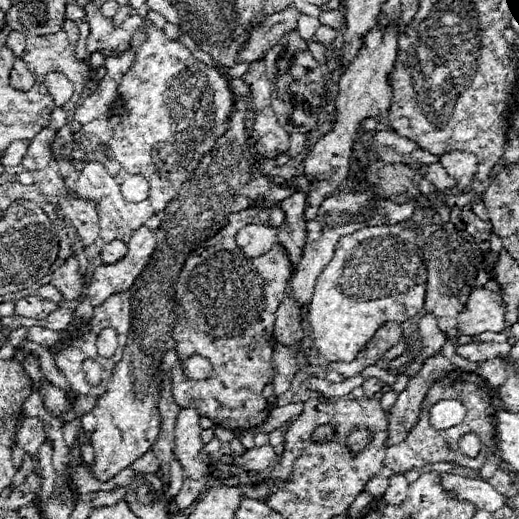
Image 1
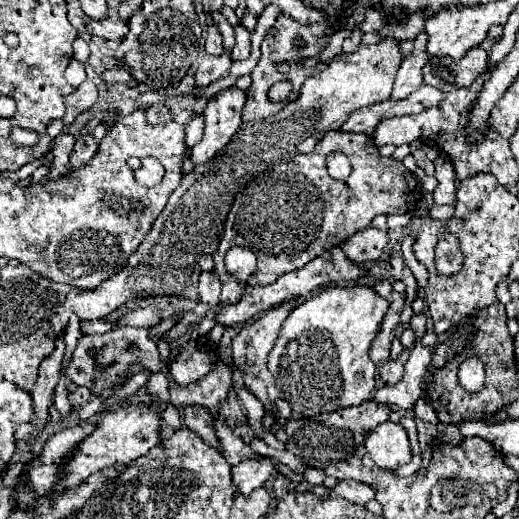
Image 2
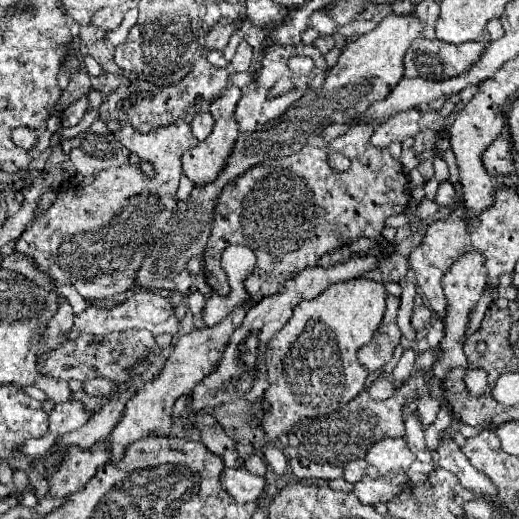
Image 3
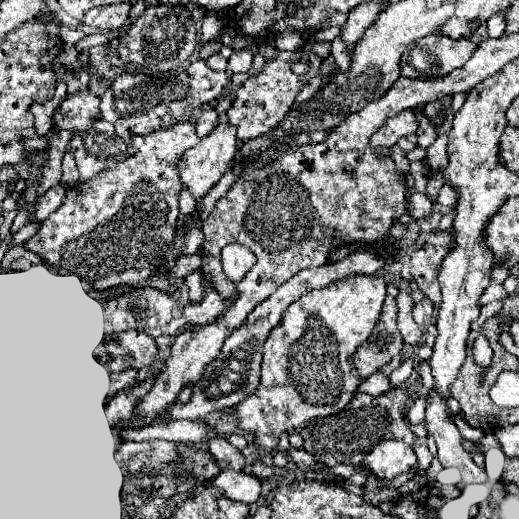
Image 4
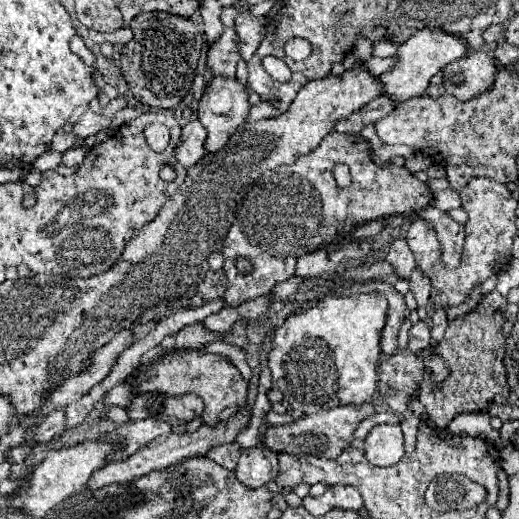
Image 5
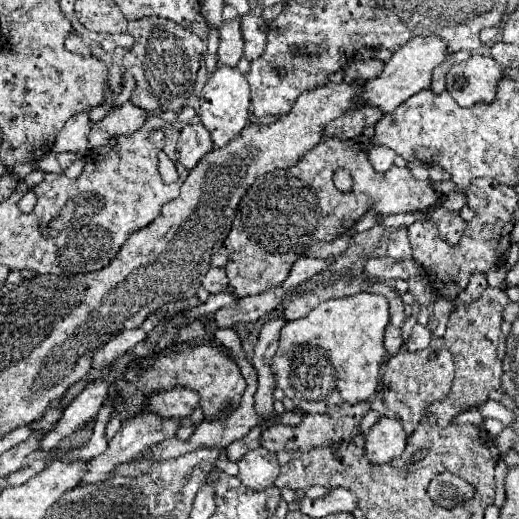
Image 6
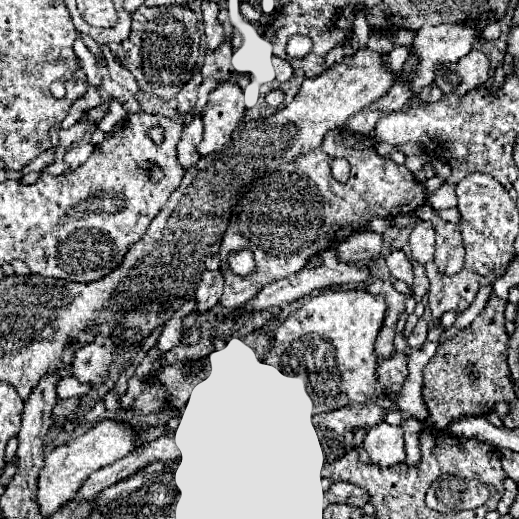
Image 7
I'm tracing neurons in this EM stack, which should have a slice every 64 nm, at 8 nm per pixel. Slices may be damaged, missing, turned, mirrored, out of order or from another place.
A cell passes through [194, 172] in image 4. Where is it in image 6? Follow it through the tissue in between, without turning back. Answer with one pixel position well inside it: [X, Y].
[224, 102]

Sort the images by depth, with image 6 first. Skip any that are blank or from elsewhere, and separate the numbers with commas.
6, 5, 7, 2, 1, 3, 4

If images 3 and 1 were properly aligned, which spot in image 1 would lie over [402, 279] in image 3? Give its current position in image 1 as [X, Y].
[329, 385]

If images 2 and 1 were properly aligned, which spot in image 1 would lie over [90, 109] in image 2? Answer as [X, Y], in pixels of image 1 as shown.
[56, 157]

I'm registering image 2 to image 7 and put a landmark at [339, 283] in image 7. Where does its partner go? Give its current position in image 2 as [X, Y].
[339, 283]

